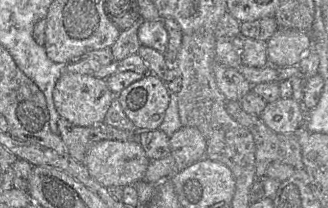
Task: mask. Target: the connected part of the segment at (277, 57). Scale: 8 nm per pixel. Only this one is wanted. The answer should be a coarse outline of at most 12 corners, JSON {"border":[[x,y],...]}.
{"border":[[278,29],[267,41],[268,65],[298,66],[310,34]]}

